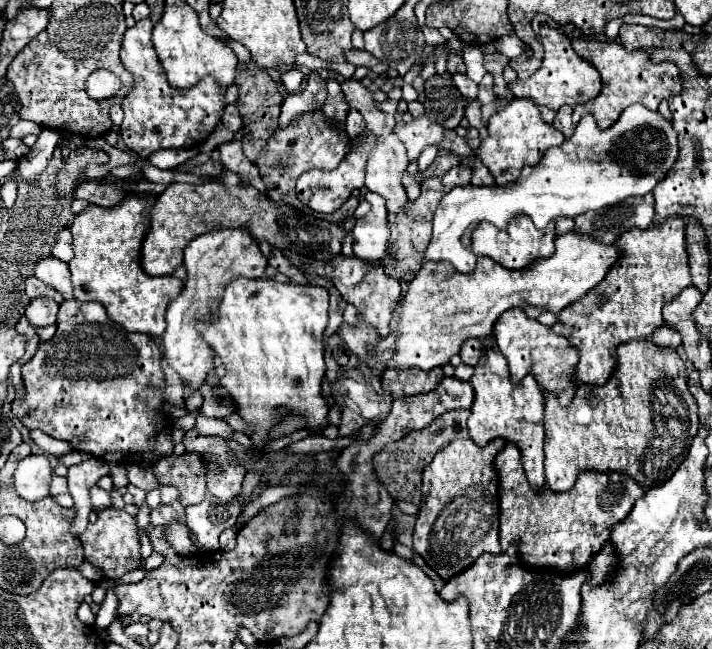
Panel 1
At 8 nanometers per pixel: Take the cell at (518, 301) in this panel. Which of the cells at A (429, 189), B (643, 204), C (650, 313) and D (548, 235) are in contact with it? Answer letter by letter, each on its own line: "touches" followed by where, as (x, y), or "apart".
A: touches (418, 272)
B: touches (593, 237)
C: touches (599, 283)
D: touches (525, 265)

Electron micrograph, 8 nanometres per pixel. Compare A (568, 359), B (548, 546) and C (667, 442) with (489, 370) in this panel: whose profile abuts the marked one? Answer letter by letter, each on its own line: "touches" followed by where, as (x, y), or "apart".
A: touches (511, 377)
B: touches (523, 469)
C: touches (544, 440)

